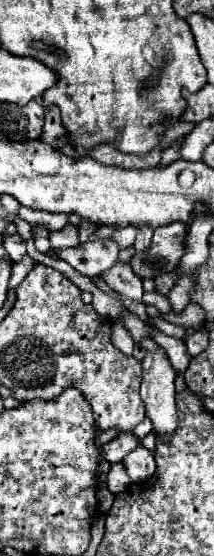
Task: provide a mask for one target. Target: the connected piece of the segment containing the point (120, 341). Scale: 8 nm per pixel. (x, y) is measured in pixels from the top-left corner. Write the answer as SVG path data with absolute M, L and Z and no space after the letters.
M115 321L113 323L113 345L117 347L117 349L121 349L125 355L131 355L133 351L133 339L129 337L129 333L125 333L125 327L123 327L123 323L119 323L119 321Z

